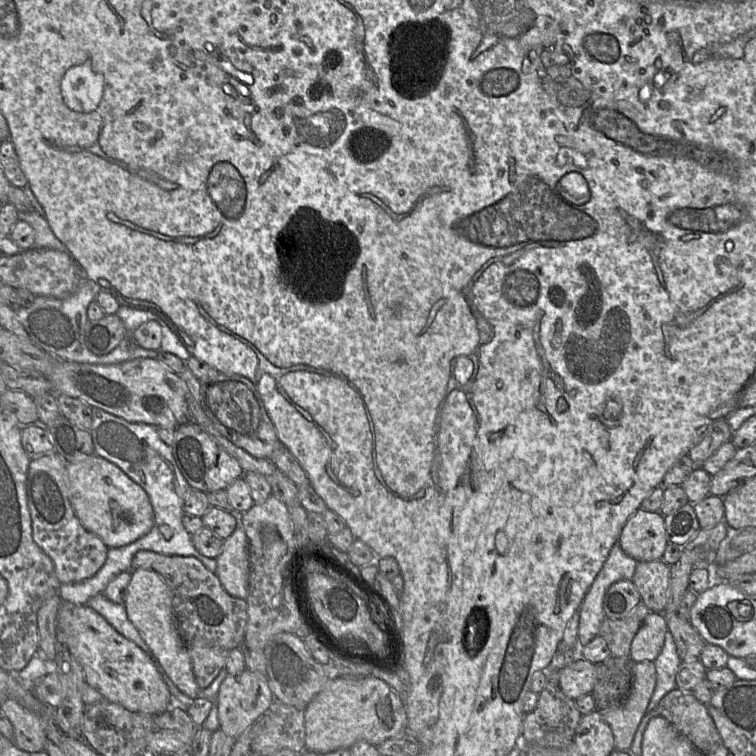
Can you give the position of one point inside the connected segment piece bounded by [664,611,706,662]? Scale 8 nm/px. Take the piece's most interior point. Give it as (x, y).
(689, 643)

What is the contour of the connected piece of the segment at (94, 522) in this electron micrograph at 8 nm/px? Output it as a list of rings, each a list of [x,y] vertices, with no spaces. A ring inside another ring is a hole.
[[[92,454],[73,463],[67,463],[69,499],[82,525],[96,534],[109,548],[121,547],[147,534],[154,525],[154,511],[145,490],[119,467],[103,457]]]

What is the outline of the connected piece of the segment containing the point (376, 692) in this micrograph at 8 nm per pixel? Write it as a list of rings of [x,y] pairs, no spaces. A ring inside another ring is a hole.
[[[331,677],[307,705],[304,721],[305,750],[325,754],[351,748],[359,740],[380,745],[405,731],[407,713],[400,695],[379,678]]]

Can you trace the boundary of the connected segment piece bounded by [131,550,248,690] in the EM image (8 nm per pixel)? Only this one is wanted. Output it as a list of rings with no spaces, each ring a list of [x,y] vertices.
[[[140,550],[132,559],[131,570],[135,569],[154,570],[169,586],[178,632],[190,656],[195,680],[204,690],[225,668],[229,652],[244,642],[248,617],[246,600],[227,593],[218,576],[192,556]]]

